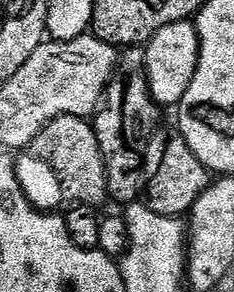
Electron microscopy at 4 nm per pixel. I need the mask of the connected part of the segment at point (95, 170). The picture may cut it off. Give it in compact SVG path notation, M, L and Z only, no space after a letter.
M63 114L51 121L35 138L32 153L61 173L62 190L74 203L100 207L107 198L108 168L103 159L94 125L88 120Z

